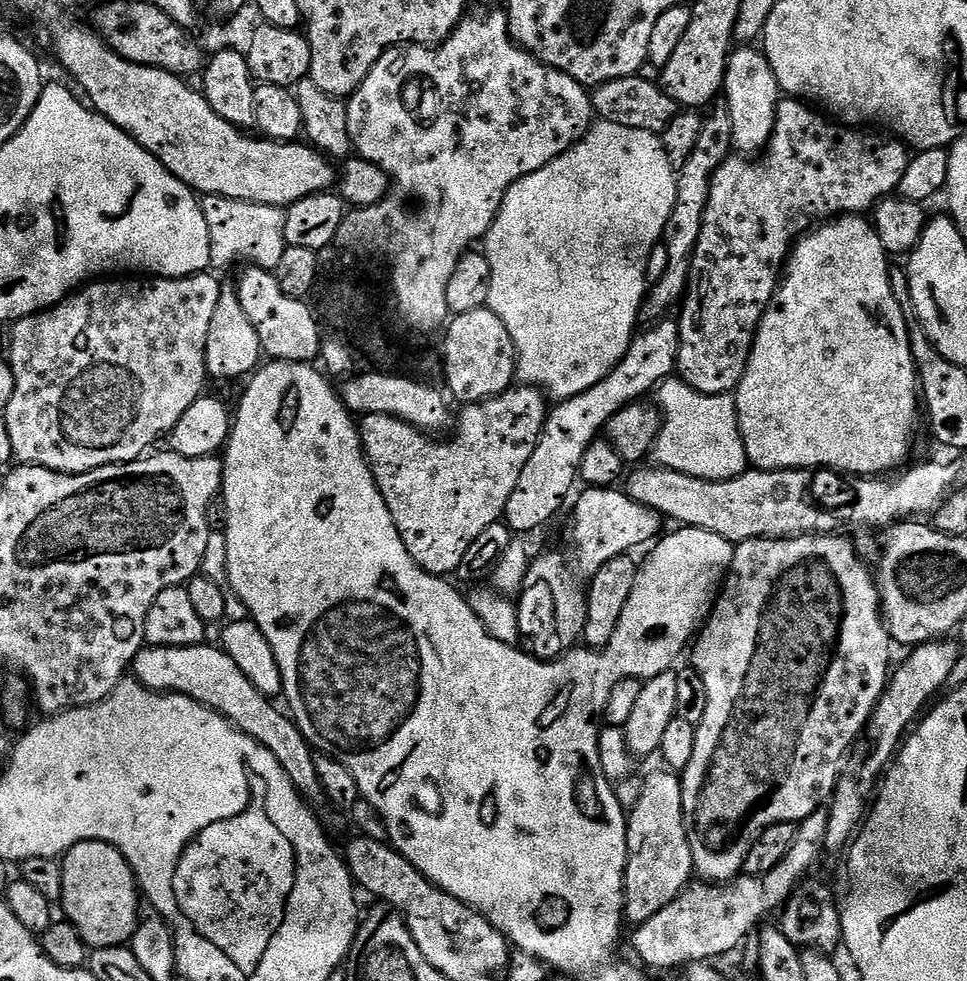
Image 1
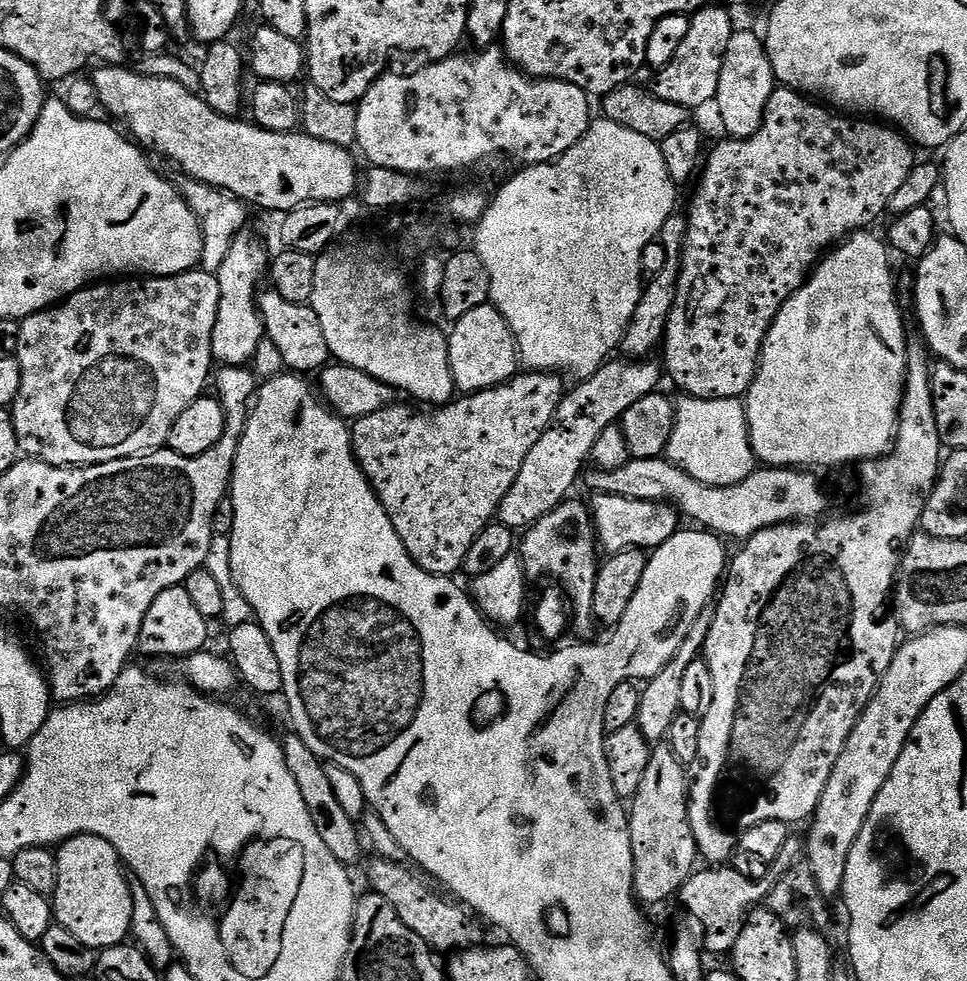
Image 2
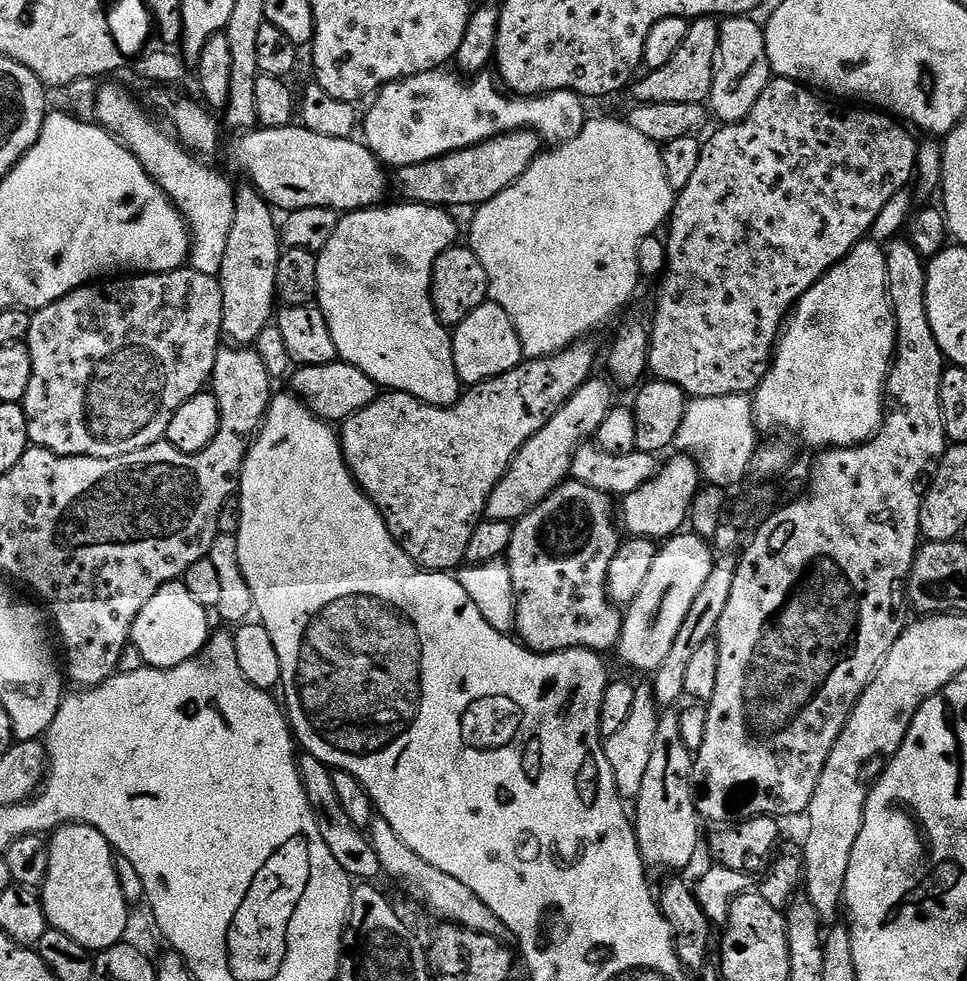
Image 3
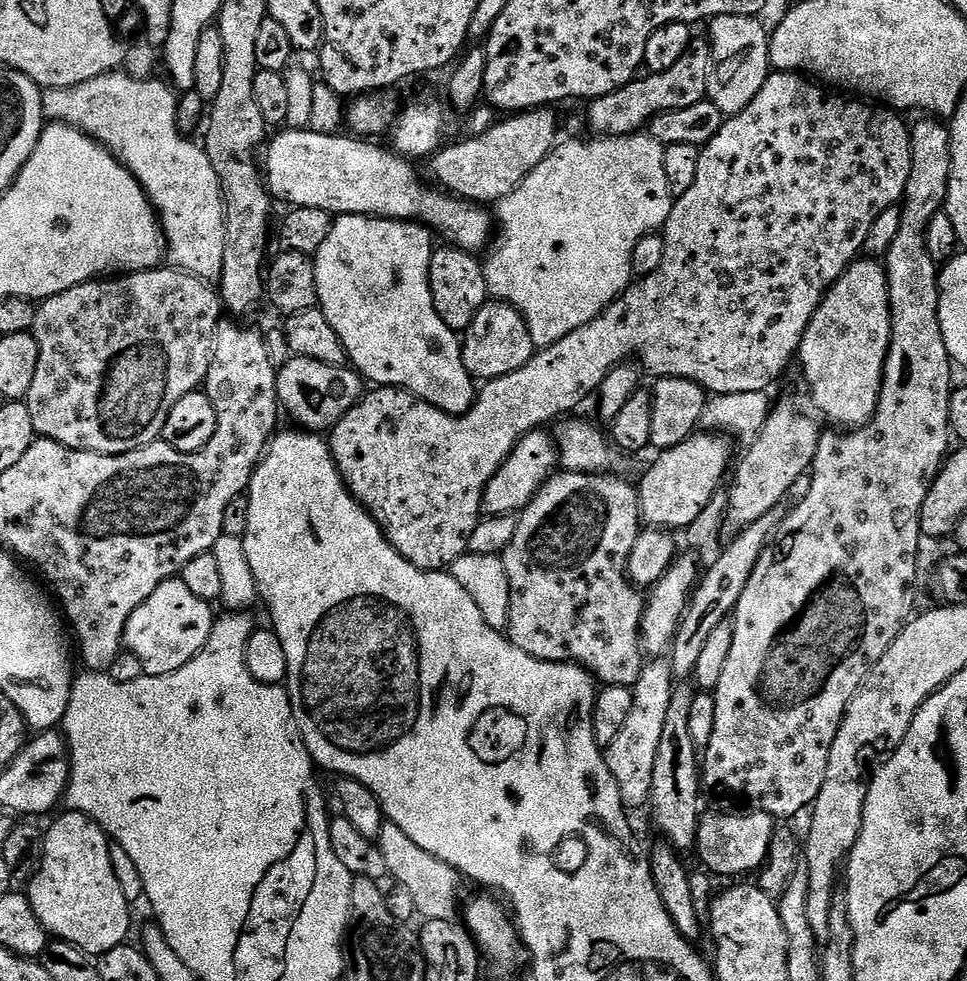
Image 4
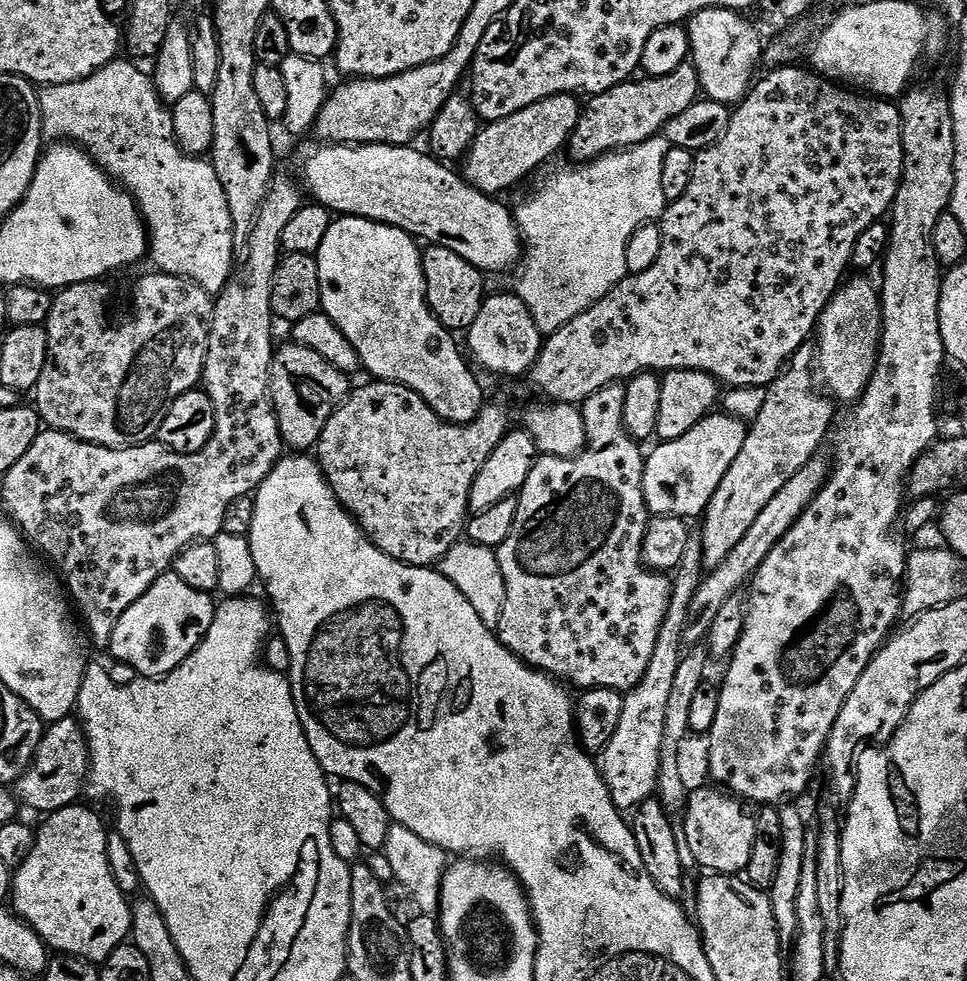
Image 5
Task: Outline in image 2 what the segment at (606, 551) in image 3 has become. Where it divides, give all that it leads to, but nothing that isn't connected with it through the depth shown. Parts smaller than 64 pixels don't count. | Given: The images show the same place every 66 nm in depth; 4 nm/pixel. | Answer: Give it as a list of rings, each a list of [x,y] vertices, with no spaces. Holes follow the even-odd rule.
[[[569,498],[560,504],[554,510],[550,510],[550,514],[546,514],[538,523],[533,524],[531,528],[523,533],[522,543],[518,548],[518,555],[524,561],[524,575],[529,581],[536,582],[543,576],[549,576],[549,581],[555,582],[562,589],[563,595],[566,597],[567,603],[570,605],[570,624],[576,628],[577,637],[588,638],[595,628],[598,628],[597,621],[592,615],[592,603],[594,602],[594,582],[596,575],[600,570],[602,563],[601,557],[596,557],[598,553],[598,537],[596,535],[596,526],[592,518],[592,514],[587,503],[576,500],[577,498]]]

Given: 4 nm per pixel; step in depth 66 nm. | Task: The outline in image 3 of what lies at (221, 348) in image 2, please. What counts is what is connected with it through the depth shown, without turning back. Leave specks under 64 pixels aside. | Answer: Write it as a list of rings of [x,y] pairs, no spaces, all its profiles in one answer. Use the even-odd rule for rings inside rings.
[[[251,186],[235,189],[236,201],[234,202],[234,222],[230,222],[230,238],[226,238],[226,254],[222,254],[222,266],[220,267],[219,282],[222,286],[222,326],[224,336],[233,345],[252,346],[256,339],[267,330],[268,324],[273,323],[274,309],[277,307],[276,275],[278,274],[278,262],[282,245],[280,242],[280,230],[278,220],[275,220],[274,209],[261,192]]]

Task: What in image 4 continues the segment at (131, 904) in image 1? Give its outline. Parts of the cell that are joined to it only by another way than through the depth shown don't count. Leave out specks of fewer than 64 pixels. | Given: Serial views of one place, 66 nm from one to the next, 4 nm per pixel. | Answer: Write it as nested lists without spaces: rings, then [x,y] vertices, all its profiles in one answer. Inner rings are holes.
[[[71,810],[65,813],[44,832],[44,857],[29,879],[33,880],[26,887],[26,895],[49,937],[70,942],[99,958],[129,939],[130,901],[114,878],[108,835],[89,816]]]

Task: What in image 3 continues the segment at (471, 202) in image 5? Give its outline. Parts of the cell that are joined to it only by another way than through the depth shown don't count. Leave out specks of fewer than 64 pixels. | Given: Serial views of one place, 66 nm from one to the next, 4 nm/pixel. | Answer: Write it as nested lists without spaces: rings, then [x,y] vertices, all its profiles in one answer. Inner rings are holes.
[[[303,126],[260,128],[248,130],[232,144],[232,164],[240,172],[248,172],[251,187],[268,199],[273,209],[287,214],[310,206],[322,206],[338,214],[375,208],[381,203],[384,191],[389,191],[390,180],[385,169],[367,144],[356,138],[328,138],[314,134]]]

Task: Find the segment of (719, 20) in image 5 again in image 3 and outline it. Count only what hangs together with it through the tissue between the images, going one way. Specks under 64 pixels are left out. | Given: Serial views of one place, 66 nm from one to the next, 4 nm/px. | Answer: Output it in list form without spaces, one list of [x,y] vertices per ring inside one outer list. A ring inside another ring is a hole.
[[[751,15],[729,16],[720,24],[720,52],[716,55],[716,77],[712,83],[710,112],[720,119],[721,125],[737,124],[754,110],[754,102],[762,98],[769,80],[773,79],[772,67],[766,54],[766,38],[761,21]]]

